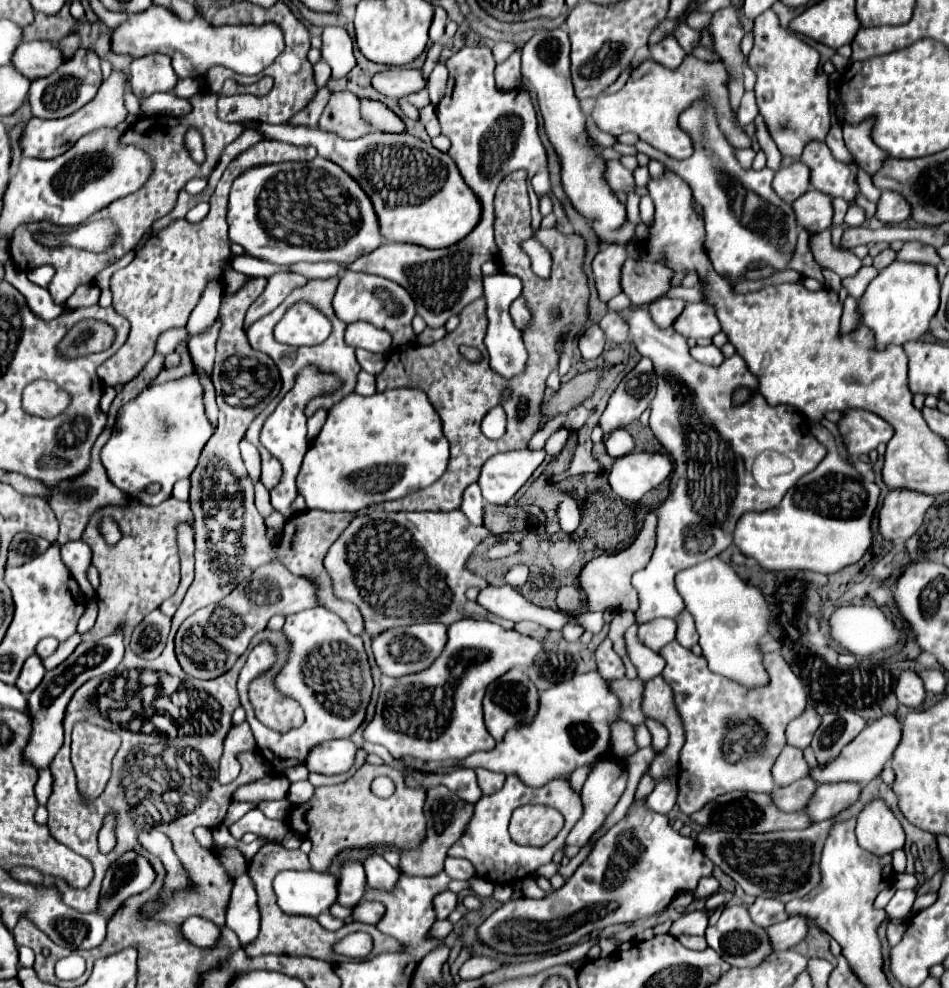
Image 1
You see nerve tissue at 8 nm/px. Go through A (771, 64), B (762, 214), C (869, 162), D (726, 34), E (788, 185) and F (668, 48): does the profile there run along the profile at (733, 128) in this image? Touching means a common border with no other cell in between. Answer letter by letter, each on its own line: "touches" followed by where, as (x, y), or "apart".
A: apart
B: touches (689, 134)
C: apart
D: touches (728, 99)
E: apart
F: touches (677, 67)

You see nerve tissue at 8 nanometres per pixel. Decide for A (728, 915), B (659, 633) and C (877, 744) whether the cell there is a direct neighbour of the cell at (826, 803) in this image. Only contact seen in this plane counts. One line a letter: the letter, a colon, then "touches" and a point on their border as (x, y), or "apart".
A: apart
B: apart
C: touches (840, 782)

